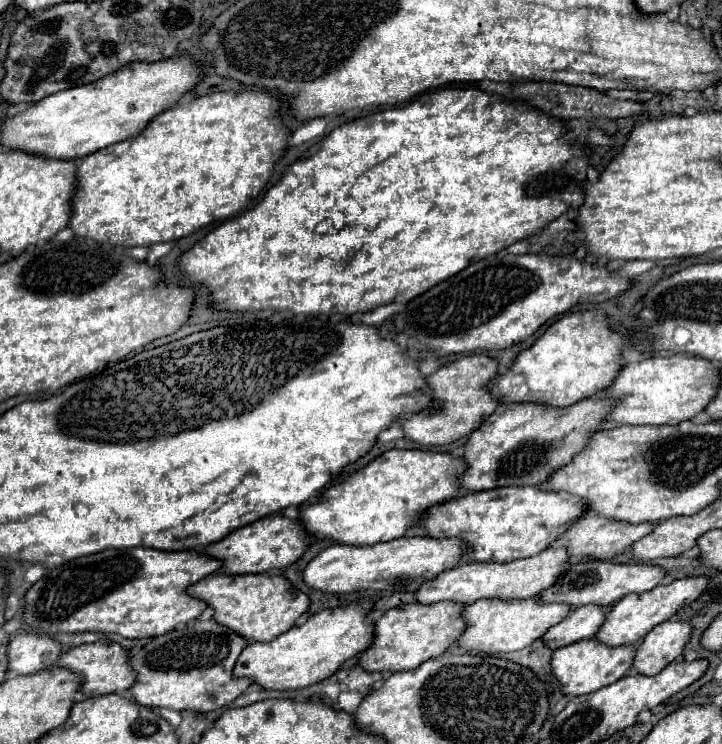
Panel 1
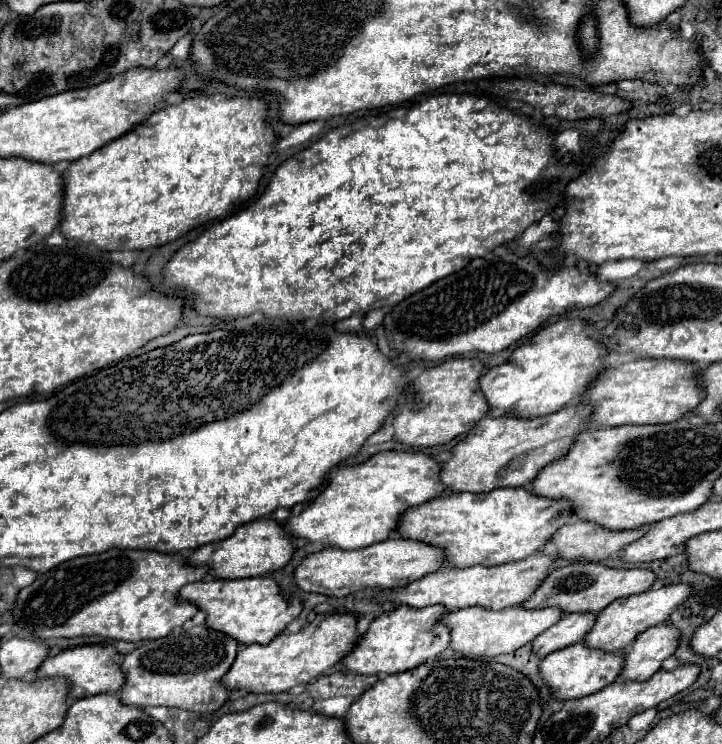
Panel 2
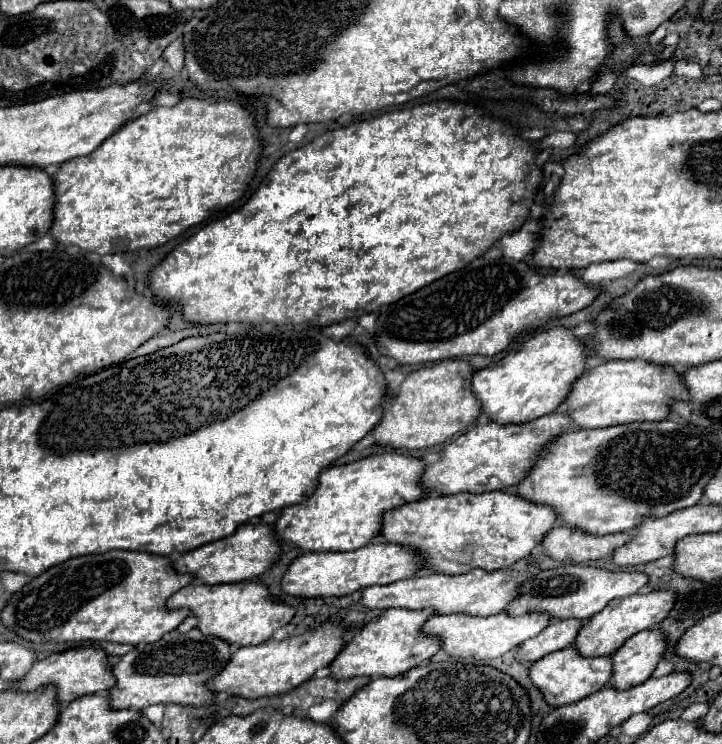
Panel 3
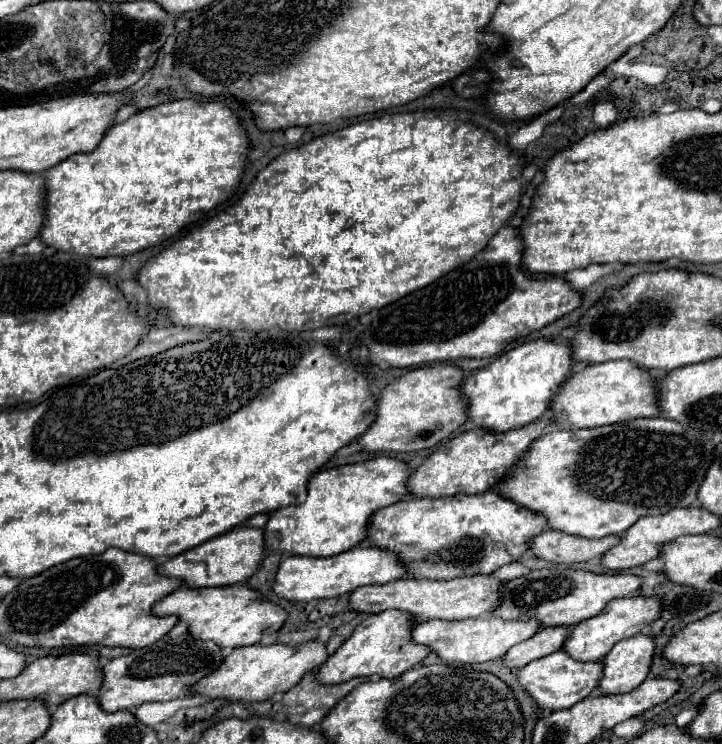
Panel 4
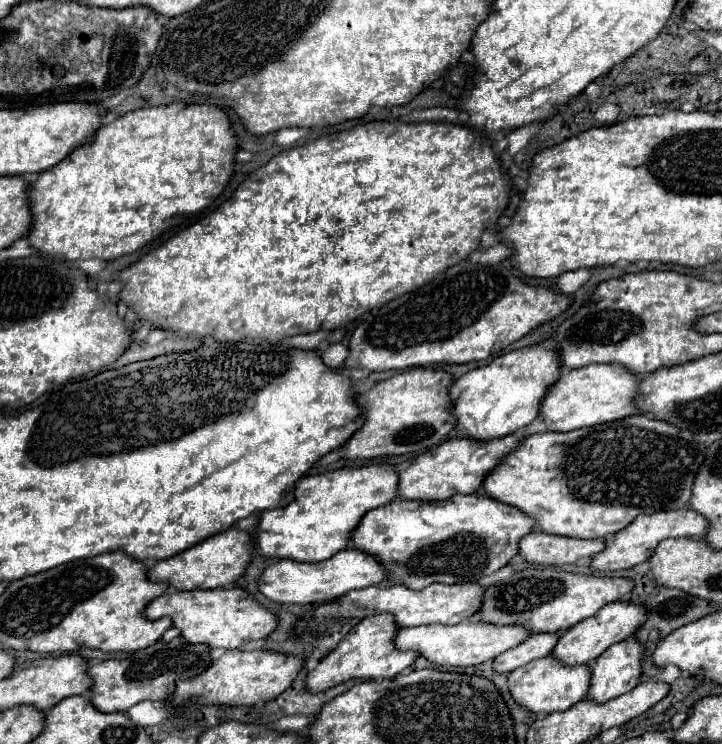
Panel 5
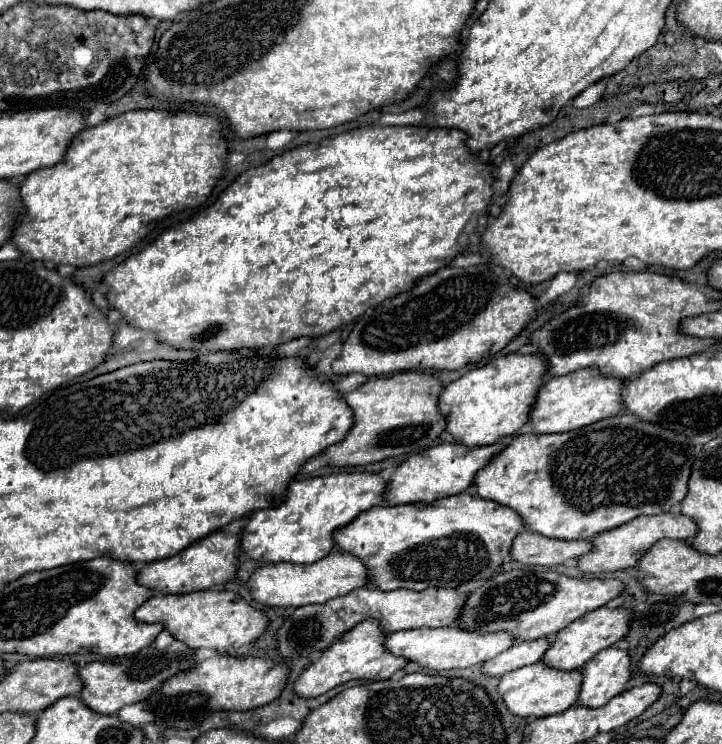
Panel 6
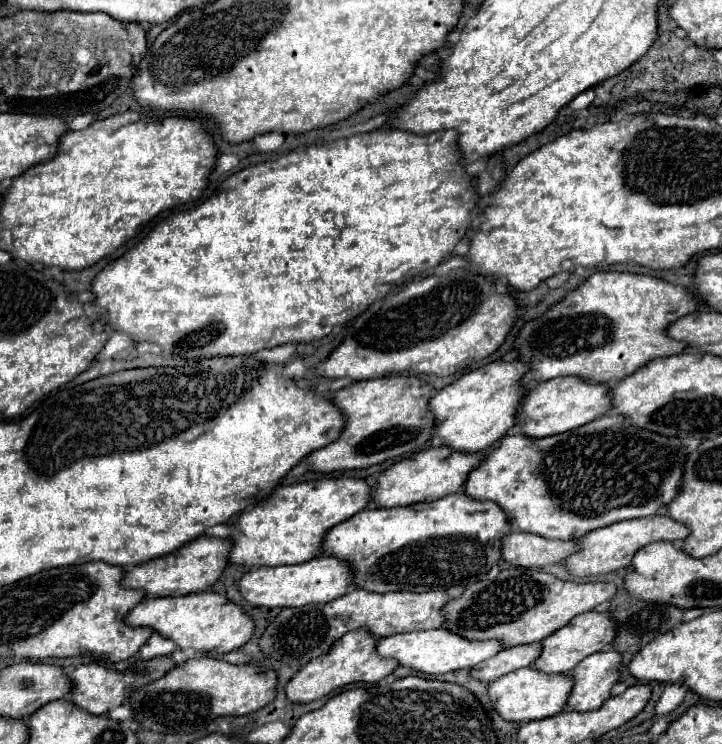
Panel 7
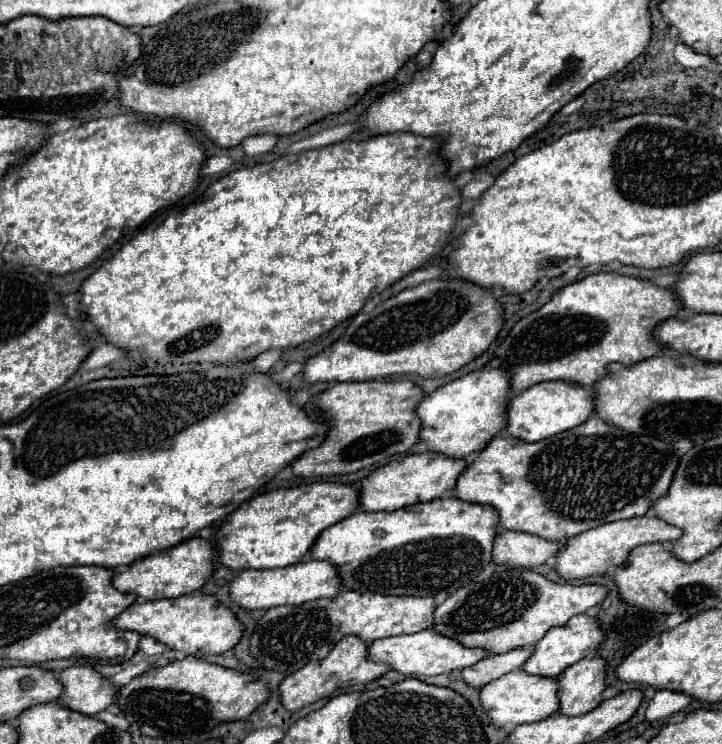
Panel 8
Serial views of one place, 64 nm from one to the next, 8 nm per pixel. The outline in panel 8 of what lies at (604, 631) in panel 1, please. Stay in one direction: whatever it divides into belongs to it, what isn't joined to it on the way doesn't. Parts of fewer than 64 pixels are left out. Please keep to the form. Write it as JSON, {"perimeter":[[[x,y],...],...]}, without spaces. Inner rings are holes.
{"perimeter":[[[578,614],[574,618],[570,618],[568,624],[552,628],[536,646],[534,646],[534,654],[532,658],[524,664],[524,670],[536,676],[550,676],[556,678],[560,676],[568,666],[576,664],[578,660],[596,654],[596,648],[600,648],[600,640],[604,640],[602,628],[600,628],[600,620],[590,618],[586,614]]]}

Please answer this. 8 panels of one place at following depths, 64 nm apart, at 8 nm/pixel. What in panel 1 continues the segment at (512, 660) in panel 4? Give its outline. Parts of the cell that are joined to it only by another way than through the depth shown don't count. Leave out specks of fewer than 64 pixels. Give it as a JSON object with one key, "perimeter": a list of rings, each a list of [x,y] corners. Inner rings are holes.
{"perimeter":[[[590,604],[590,606],[580,606],[576,610],[572,610],[568,614],[568,618],[564,618],[560,624],[552,626],[546,636],[544,642],[556,650],[560,646],[568,646],[576,640],[584,640],[584,638],[592,638],[600,626],[604,624],[608,612],[612,610],[612,606],[608,608],[600,608],[600,604]]]}

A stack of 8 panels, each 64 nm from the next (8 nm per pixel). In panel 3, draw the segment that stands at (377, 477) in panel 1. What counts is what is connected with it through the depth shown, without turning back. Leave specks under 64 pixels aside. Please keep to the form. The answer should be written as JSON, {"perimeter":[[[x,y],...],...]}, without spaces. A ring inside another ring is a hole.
{"perimeter":[[[382,452],[346,466],[326,468],[320,474],[320,486],[306,502],[282,510],[282,516],[274,524],[276,538],[282,544],[308,552],[358,550],[380,536],[384,512],[426,496],[428,490],[420,482],[424,468],[426,464],[420,458],[398,452]]]}

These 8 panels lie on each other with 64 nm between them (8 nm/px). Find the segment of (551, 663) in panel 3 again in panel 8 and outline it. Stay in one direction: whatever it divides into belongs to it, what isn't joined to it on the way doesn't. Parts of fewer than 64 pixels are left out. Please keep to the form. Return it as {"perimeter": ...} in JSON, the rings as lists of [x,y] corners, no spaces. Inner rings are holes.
{"perimeter":[[[514,670],[486,684],[480,692],[480,702],[488,710],[496,726],[518,726],[526,722],[538,722],[558,712],[558,678],[542,678],[524,670]]]}

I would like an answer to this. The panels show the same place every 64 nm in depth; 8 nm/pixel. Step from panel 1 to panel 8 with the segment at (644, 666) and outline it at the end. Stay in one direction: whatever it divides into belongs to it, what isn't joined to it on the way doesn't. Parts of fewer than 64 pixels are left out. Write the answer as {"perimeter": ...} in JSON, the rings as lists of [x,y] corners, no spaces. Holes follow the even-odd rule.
{"perimeter":[[[600,656],[584,658],[576,664],[572,664],[560,678],[560,714],[566,716],[580,716],[590,710],[594,710],[602,702],[602,692],[606,690],[606,660]]]}

